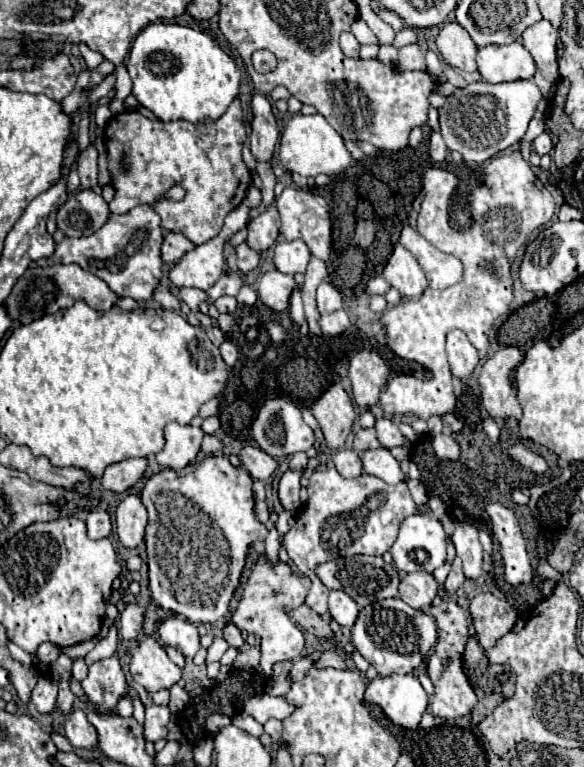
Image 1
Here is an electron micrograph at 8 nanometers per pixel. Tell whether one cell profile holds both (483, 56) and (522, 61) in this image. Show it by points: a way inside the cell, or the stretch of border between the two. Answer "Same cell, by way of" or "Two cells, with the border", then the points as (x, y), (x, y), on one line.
Same cell, by way of (494, 61)

